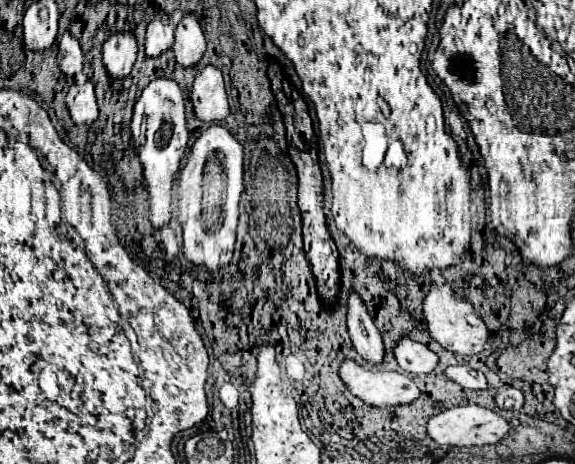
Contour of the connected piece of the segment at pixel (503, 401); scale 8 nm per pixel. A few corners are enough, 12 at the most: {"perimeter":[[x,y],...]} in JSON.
{"perimeter":[[516,387],[496,395],[496,403],[506,411],[520,411],[524,395]]}

